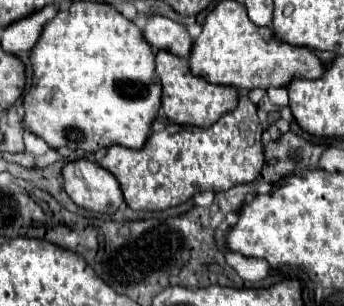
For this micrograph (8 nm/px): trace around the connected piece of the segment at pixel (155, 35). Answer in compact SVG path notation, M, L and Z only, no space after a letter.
M152 16L148 18L148 24L144 28L144 38L156 48L156 50L168 50L176 56L188 58L192 50L192 38L186 30L186 26L164 18L164 16Z

